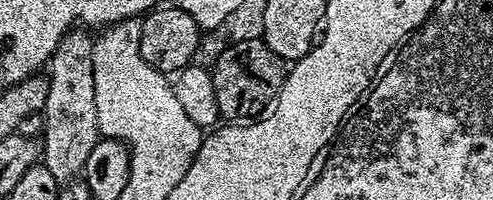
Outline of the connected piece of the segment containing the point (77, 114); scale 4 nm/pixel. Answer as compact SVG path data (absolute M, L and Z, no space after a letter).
M71 28L60 40L56 52L48 63L48 100L42 109L40 131L41 165L56 176L59 184L73 182L83 173L85 162L100 139L96 124L96 80L92 80L92 52L94 38L86 28Z

